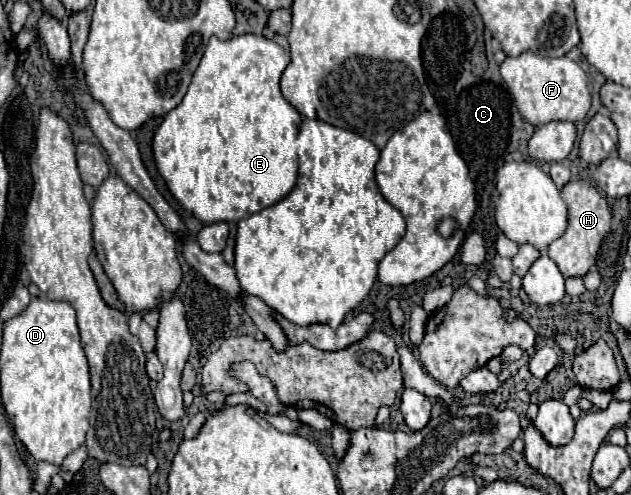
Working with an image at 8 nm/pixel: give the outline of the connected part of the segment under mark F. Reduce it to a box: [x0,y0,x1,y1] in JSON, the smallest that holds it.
[500,51,590,125]

